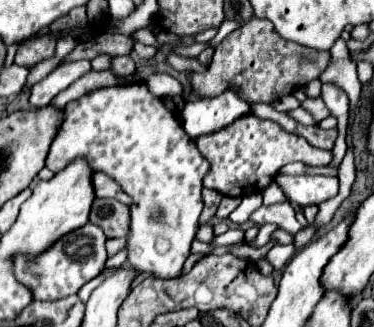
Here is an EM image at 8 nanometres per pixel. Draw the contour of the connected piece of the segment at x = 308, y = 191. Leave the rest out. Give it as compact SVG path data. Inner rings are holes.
M279 174L275 182L279 182L279 186L283 188L287 200L299 206L321 204L323 200L329 200L339 192L339 180L327 176Z

